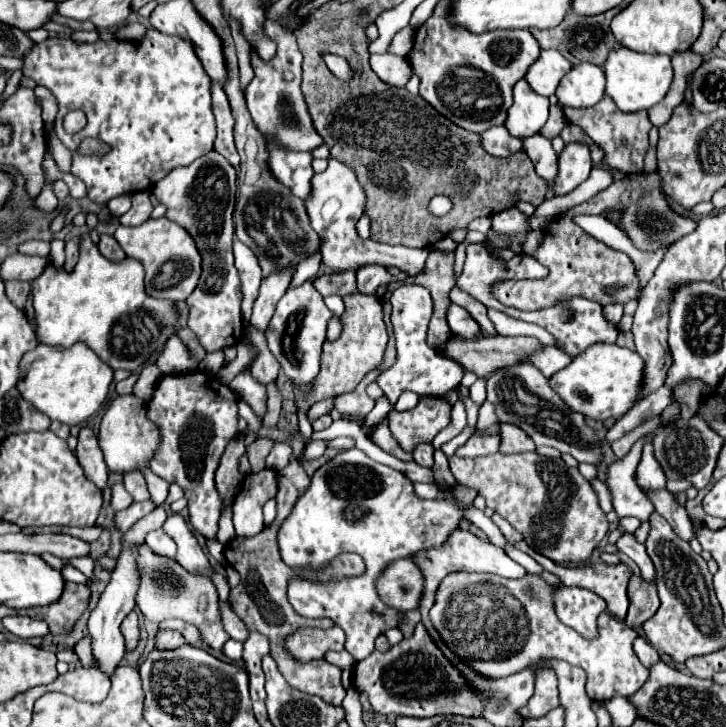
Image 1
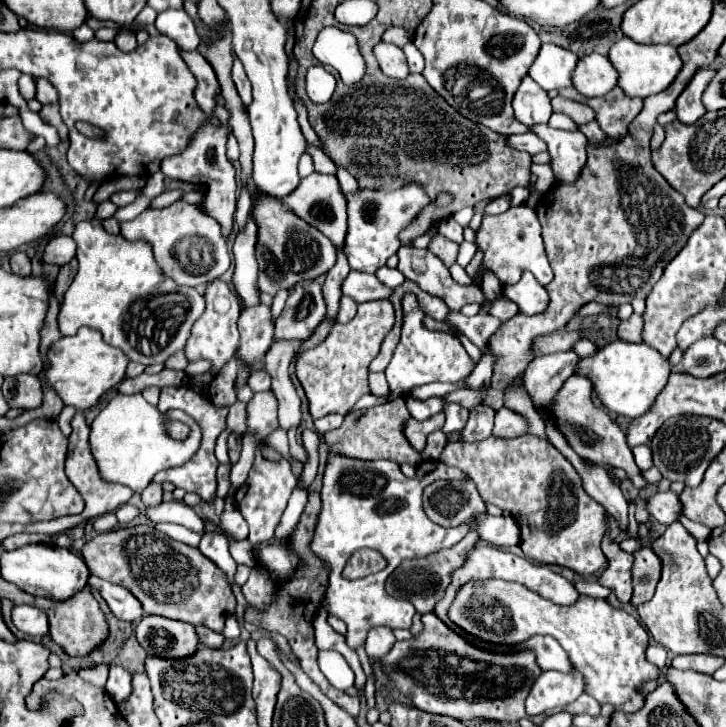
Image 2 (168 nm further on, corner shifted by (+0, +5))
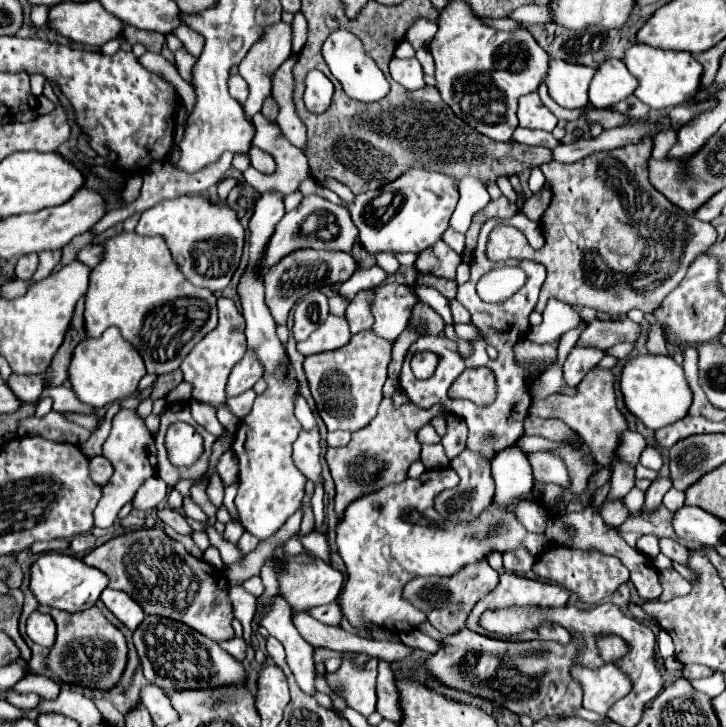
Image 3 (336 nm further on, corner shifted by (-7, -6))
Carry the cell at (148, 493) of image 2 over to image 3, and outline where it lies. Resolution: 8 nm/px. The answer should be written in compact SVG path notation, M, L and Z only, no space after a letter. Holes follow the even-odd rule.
M159 508L159 510L157 510L157 518L159 518L163 524L171 526L171 528L173 528L175 532L179 532L179 534L191 534L191 526L187 524L185 516L183 516L181 512L173 510L173 508Z

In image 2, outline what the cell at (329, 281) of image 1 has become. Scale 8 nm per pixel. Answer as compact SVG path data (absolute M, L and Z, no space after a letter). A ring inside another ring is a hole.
M350 271L346 281L344 281L344 285L342 285L342 293L352 297L356 303L388 299L392 295L392 291L394 289L386 287L384 283L380 283L376 279L376 275L360 273L360 271Z

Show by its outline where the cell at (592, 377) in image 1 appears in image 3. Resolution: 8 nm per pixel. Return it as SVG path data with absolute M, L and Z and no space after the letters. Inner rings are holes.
M635 356L621 370L621 392L627 410L637 416L649 430L659 430L681 420L691 406L691 390L685 382L683 368L669 356Z

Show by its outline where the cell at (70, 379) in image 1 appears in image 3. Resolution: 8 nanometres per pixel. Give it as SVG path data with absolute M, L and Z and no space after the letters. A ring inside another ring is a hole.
M111 326L99 338L85 338L83 342L77 344L67 374L71 390L83 404L89 404L93 408L103 408L113 400L123 400L133 396L137 392L139 380L147 372L139 352L127 340L123 340L119 328Z

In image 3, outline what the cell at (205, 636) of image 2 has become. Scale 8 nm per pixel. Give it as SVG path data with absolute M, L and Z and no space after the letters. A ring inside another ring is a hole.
M233 638L233 640L221 642L219 646L221 646L225 652L229 652L235 660L239 660L239 662L245 658L245 648L247 648L247 644L245 644L243 638Z

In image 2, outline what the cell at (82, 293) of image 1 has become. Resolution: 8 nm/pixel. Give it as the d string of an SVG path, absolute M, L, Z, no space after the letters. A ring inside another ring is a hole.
M100 219L78 223L72 237L76 239L76 256L78 256L80 267L60 307L60 315L58 315L60 333L74 335L80 327L98 329L104 335L106 343L124 349L130 361L136 361L142 365L164 363L170 355L184 349L194 321L206 309L204 295L194 287L182 287L174 279L166 277L160 265L154 261L152 245L148 241L128 241L122 235L110 235L104 231Z

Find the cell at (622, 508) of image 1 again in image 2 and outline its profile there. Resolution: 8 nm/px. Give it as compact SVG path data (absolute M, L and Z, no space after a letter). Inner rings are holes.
M672 491L656 493L648 501L648 511L650 511L650 515L658 523L670 525L672 521L680 519L680 515L682 515L682 503L680 503L680 497L676 493L672 493Z

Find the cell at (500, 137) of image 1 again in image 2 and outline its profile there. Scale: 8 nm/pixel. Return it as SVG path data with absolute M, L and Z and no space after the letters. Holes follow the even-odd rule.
M532 133L510 135L508 139L510 139L510 145L512 145L514 149L520 149L520 151L528 151L530 155L536 155L536 153L542 153L542 151L546 151L546 143L544 143L540 137L532 135Z

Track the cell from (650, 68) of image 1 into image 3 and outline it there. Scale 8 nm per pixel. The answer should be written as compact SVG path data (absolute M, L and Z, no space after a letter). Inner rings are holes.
M635 44L625 52L625 66L637 78L639 86L633 92L643 104L653 110L667 110L679 104L689 102L701 82L701 64L693 60L689 52L673 52L673 50L659 50L647 44Z

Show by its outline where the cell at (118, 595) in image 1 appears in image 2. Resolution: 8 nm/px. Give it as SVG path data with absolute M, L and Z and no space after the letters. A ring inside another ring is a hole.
M112 665L110 667L110 677L108 677L108 683L106 683L106 689L108 689L108 695L120 705L124 701L128 701L128 697L132 695L132 675L118 667L118 665Z

